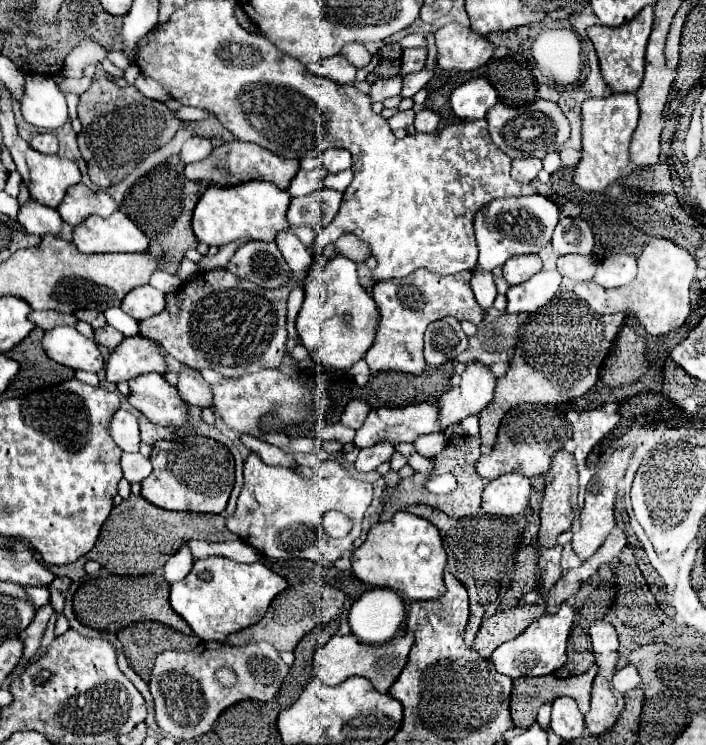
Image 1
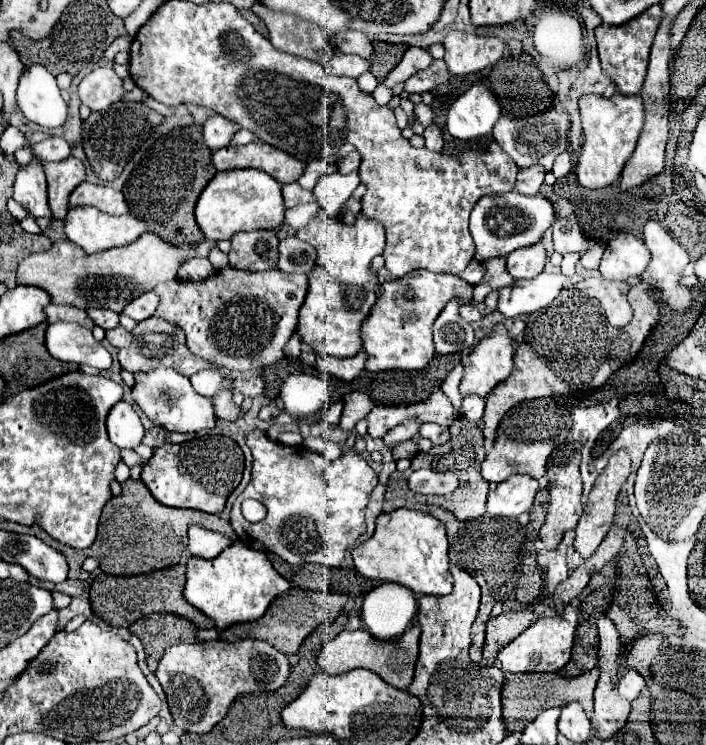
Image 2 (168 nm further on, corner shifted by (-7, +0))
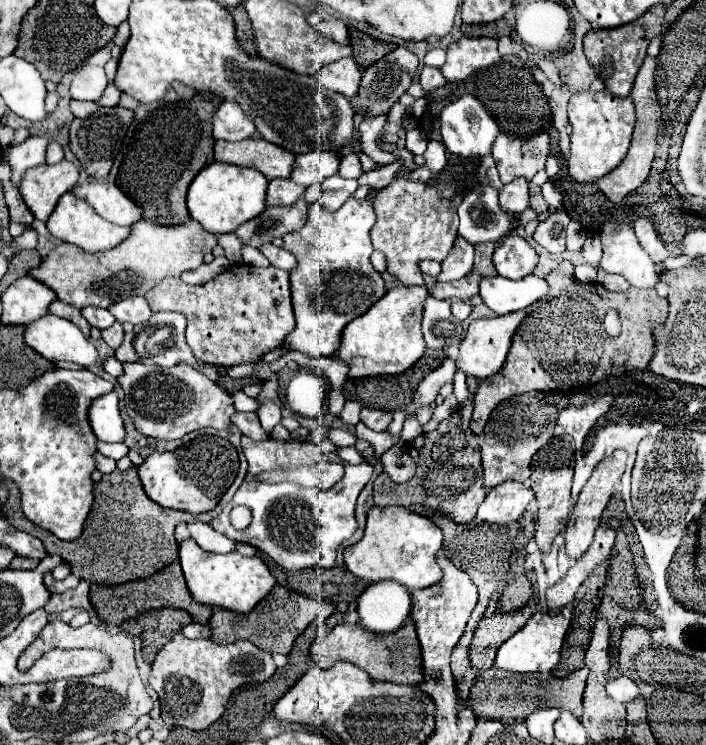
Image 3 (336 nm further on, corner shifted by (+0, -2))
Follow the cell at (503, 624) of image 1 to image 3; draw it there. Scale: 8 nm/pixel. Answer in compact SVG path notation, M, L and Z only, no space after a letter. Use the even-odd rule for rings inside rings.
M528 600L526 606L502 612L502 610L490 610L492 614L482 616L472 644L470 644L470 664L478 670L488 670L494 666L494 656L500 648L500 644L506 642L512 634L516 634L536 612L536 600Z

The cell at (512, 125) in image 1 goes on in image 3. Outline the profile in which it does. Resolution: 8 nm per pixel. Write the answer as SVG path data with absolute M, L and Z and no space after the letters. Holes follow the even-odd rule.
M500 132L492 144L492 156L504 184L520 176L532 180L536 172L544 170L550 156L550 136L548 132L538 132L528 138L516 138Z

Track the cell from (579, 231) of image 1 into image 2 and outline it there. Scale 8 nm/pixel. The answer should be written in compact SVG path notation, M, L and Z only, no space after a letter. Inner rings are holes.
M557 218L551 226L555 250L561 254L567 252L585 252L587 238L579 232L579 224L573 218Z

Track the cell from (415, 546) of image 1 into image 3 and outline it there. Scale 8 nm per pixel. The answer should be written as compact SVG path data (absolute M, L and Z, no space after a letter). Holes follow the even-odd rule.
M374 506L368 512L364 538L344 550L344 560L348 570L366 582L394 580L412 592L434 586L442 580L442 570L436 564L436 552L440 546L442 530L430 518L408 512L406 508Z

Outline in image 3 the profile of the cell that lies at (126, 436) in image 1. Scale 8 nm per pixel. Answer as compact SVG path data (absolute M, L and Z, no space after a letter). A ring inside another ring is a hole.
M110 392L110 394L96 398L88 410L88 418L90 418L92 430L94 430L98 440L124 442L126 428L124 428L122 416L120 416L116 392Z

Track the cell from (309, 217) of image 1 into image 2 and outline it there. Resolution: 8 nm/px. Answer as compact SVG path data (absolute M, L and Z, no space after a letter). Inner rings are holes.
M291 182L291 184L283 184L283 200L285 200L285 208L293 208L299 202L311 202L313 194L301 188L297 182Z

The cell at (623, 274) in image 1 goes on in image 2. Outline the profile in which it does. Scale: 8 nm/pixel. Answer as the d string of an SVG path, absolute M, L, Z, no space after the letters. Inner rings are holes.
M621 232L609 242L599 270L607 280L627 280L629 276L643 274L649 262L651 252L647 246L631 232Z

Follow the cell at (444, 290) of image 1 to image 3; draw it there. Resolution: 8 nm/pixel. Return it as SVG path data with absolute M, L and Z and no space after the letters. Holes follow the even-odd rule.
M426 286L390 288L378 304L372 304L366 314L358 316L344 328L336 356L350 366L350 378L402 374L422 358L426 344L420 324L424 312L422 306L428 294Z

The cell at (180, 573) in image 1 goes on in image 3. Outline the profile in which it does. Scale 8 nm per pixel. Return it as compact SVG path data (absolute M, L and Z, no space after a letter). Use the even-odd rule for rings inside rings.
M194 522L194 524L188 524L188 530L190 530L190 538L206 552L226 554L226 552L232 552L236 548L234 540L230 540L224 534L216 532L210 524Z

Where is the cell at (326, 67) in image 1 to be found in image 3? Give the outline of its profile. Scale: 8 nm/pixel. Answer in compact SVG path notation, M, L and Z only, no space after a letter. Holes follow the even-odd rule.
M352 56L340 58L340 60L324 66L316 78L324 88L328 88L332 92L340 92L346 98L354 96L360 88L360 70Z

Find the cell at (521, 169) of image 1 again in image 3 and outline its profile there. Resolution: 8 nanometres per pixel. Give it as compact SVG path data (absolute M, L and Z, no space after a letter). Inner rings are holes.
M516 178L510 184L500 188L500 206L508 212L520 214L528 208L528 188L530 182L526 178Z

